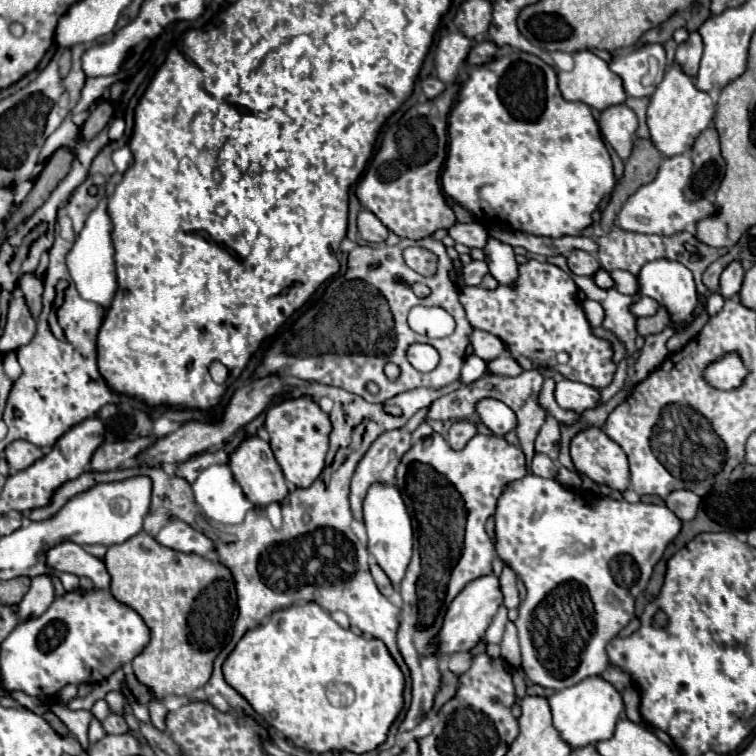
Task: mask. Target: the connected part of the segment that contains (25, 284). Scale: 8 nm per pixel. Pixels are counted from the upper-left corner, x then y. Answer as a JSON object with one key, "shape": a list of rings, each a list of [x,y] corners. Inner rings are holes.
{"shape":[[[34,272],[32,274],[24,274],[20,278],[20,288],[24,290],[24,298],[26,298],[28,306],[30,306],[32,316],[38,318],[38,314],[42,310],[42,290],[44,290],[42,280]]]}

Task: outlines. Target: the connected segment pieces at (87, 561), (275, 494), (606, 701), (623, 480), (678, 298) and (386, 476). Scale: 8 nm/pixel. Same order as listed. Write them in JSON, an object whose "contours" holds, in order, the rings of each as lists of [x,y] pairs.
{"contours":[[[[66,540],[52,546],[46,552],[46,564],[56,572],[70,572],[76,576],[88,576],[96,590],[104,590],[110,586],[110,574],[102,560],[86,554],[82,546]]],[[[250,436],[242,442],[242,446],[230,456],[230,462],[228,462],[236,482],[240,484],[244,496],[256,506],[256,508],[266,508],[268,504],[272,502],[278,502],[282,504],[284,498],[288,496],[288,486],[286,486],[286,480],[284,480],[284,474],[270,450],[270,444],[260,440],[258,436]]],[[[590,676],[570,688],[558,690],[548,698],[548,702],[552,708],[554,726],[572,748],[594,744],[598,740],[608,740],[614,734],[620,712],[624,710],[622,694],[602,676]]],[[[590,428],[574,436],[570,454],[576,470],[586,474],[596,484],[606,484],[622,494],[628,490],[628,458],[622,448],[604,434],[604,430]]],[[[662,258],[662,260],[652,260],[652,262],[644,264],[638,274],[638,284],[640,284],[642,296],[650,296],[662,308],[666,308],[666,312],[670,314],[672,328],[682,328],[694,320],[694,312],[698,306],[698,292],[696,292],[692,272],[686,266],[682,266],[680,262],[672,262],[672,260]]],[[[420,410],[418,414],[414,414],[402,428],[398,430],[388,430],[384,434],[380,434],[372,446],[368,448],[368,452],[364,454],[364,458],[360,460],[360,464],[356,466],[356,472],[352,476],[352,488],[350,488],[350,506],[352,506],[352,512],[354,512],[354,518],[356,520],[362,520],[362,500],[366,496],[366,490],[370,488],[370,482],[376,482],[378,478],[382,478],[382,482],[392,482],[394,480],[394,472],[396,472],[396,466],[400,462],[400,458],[410,450],[412,446],[412,432],[416,430],[418,424],[422,424],[422,420],[426,418],[426,410]]]]}

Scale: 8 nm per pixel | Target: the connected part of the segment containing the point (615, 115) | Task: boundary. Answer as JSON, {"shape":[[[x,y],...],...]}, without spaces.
{"shape":[[[626,104],[610,106],[610,108],[600,112],[598,124],[600,124],[600,130],[602,130],[604,138],[614,148],[614,152],[622,160],[626,160],[632,152],[632,146],[634,146],[632,138],[634,138],[636,128],[638,128],[636,114]]]}

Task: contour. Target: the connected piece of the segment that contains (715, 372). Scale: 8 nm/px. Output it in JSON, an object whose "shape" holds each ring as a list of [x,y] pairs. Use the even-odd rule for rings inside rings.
{"shape":[[[728,352],[722,358],[710,362],[704,370],[704,378],[712,388],[736,390],[744,384],[748,368],[738,352]]]}

